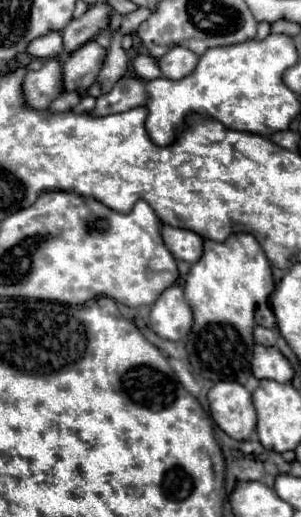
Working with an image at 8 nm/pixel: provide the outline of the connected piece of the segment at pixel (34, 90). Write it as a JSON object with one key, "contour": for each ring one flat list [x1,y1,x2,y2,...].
{"contour":[[56,59,44,63,40,71,24,75,24,97,32,109,46,109,62,93,62,65]]}

